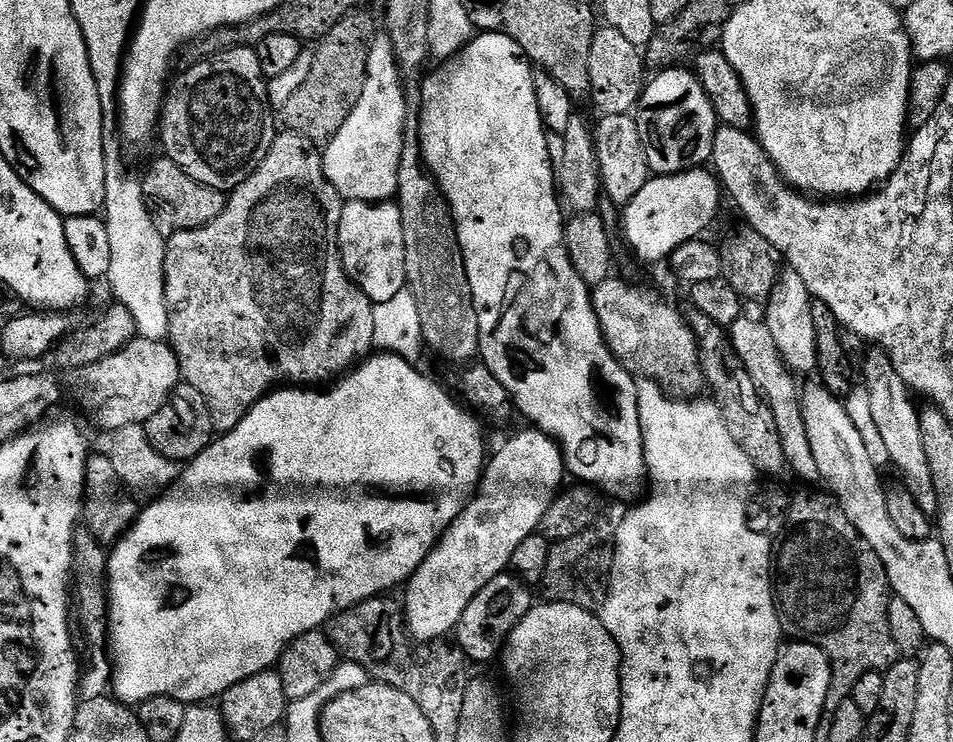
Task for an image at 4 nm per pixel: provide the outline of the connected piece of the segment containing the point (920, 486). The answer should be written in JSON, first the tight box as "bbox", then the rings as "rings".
{"bbox":[864,354,936,513],"rings":[[[877,354],[865,362],[864,384],[868,387],[868,412],[872,415],[876,436],[880,439],[885,454],[892,459],[893,466],[904,475],[903,487],[907,488],[916,499],[923,512],[935,513],[936,491],[934,490],[934,480],[930,474],[930,464],[926,462],[926,454],[922,446],[918,414],[896,393],[897,385],[894,383],[893,373],[883,355]]]}

